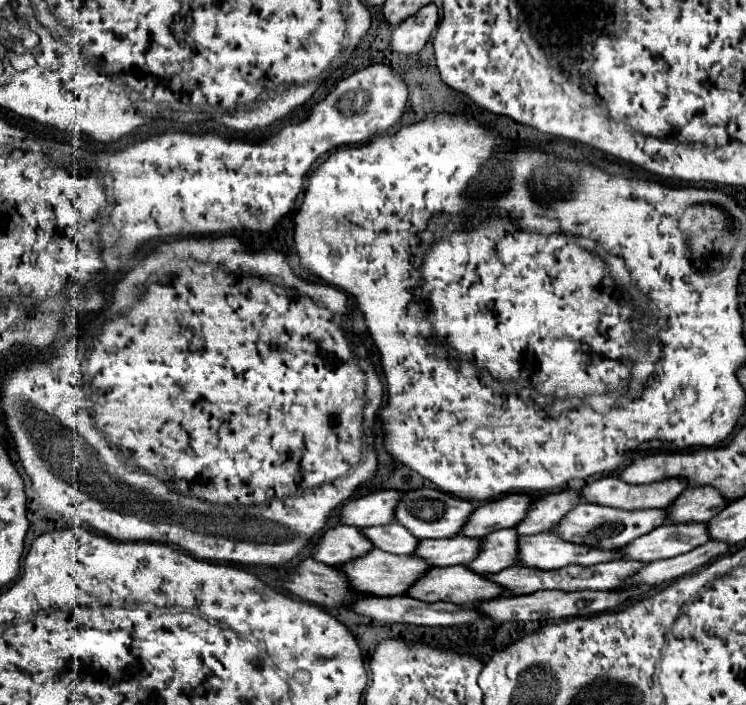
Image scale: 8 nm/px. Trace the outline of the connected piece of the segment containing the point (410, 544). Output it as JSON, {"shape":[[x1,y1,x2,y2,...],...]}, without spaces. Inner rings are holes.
{"shape":[[396,522,386,526,364,528,364,532,366,536,370,536,370,540,374,540,376,548,390,554,414,554,418,548,418,538]]}

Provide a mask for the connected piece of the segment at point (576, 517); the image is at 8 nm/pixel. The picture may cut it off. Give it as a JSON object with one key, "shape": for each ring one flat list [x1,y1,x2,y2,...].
{"shape":[[582,502,582,504,578,504,578,508,574,508,574,512,570,512,566,516,566,520,562,520,562,524,558,524,558,528,554,528,554,532,558,532,564,540,570,540,576,544,588,544,594,548,622,548,622,546,630,544,632,540,652,532,654,528,658,528,666,522,668,522,666,508,648,508,648,510,638,510,638,512,626,512,626,510,618,510,618,508,606,508,606,506]]}

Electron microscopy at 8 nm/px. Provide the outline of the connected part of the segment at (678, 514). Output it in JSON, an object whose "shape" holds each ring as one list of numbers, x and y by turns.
{"shape":[[704,484,690,488,688,492,682,492,678,500,670,506,670,522,706,522,712,520,722,508,728,506,728,500,720,494,718,488]]}

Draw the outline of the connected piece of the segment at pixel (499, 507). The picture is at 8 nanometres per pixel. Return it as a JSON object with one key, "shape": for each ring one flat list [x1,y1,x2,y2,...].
{"shape":[[512,492,500,496,498,500,490,500,472,512,470,520,462,528,462,536,488,536,494,530,514,528,526,518,532,504,534,498,522,492]]}

